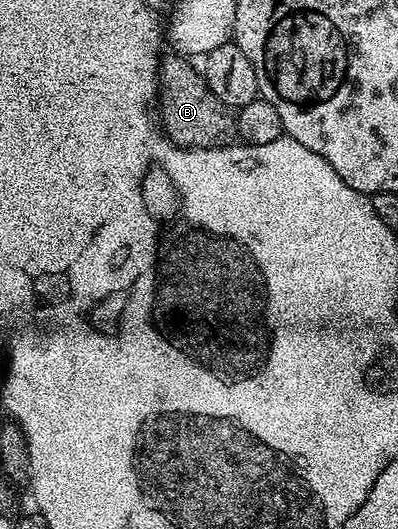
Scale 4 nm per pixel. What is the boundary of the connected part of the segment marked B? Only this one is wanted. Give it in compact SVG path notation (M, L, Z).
M170 55L171 57L164 56L161 61L161 68L159 70L159 91L157 94L157 105L161 110L161 128L166 133L167 138L172 141L175 145L180 145L183 149L226 149L236 140L237 130L235 128L235 117L233 116L232 110L228 106L221 103L221 99L217 99L217 95L213 95L213 91L209 91L207 86L207 80L203 78L202 72L198 68L195 69L190 60L184 59L179 55Z

